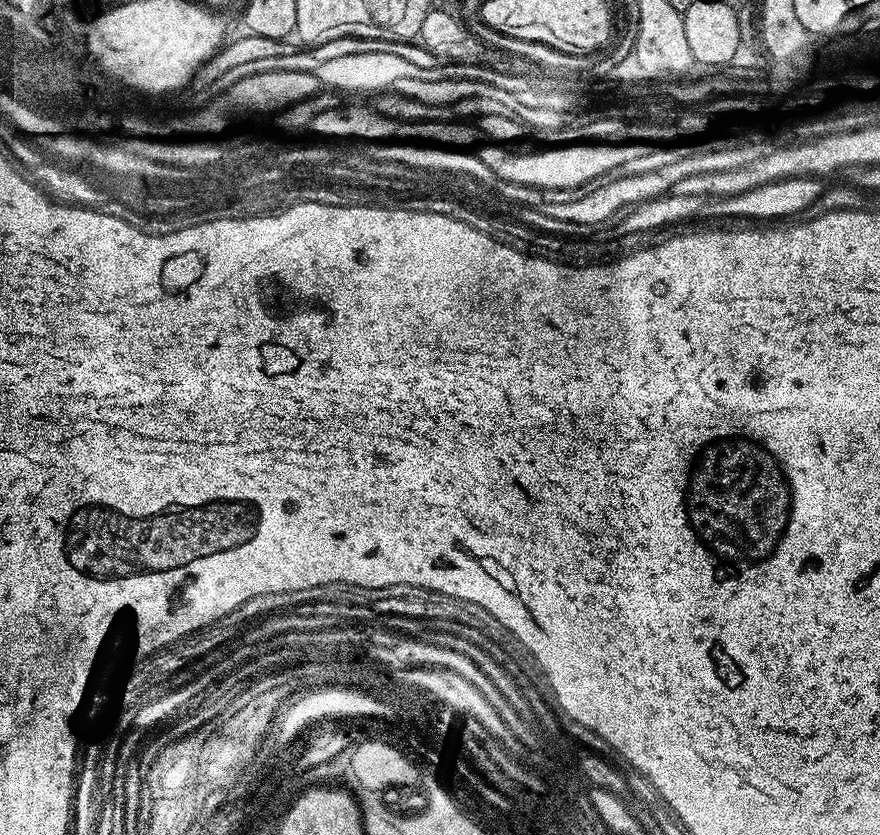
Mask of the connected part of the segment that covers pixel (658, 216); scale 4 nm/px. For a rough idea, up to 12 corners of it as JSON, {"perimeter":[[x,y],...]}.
{"perimeter":[[816,178],[762,182],[745,194],[665,194],[629,209],[623,236],[694,216],[759,220],[800,214],[821,196]]}

